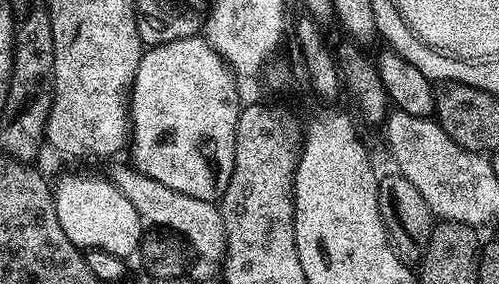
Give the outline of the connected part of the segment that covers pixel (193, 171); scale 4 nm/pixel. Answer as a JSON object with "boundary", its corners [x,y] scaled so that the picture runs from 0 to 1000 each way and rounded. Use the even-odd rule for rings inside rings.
{"boundary":[[[413,130],[365,134],[333,148],[321,162],[289,173],[283,211],[275,225],[271,278],[263,299],[263,482],[259,532],[263,528],[261,581],[291,620],[315,634],[315,648],[331,648],[331,662],[347,662],[347,676],[371,676],[371,690],[387,690],[395,704],[437,715],[445,701],[451,662],[459,662],[459,634],[467,620],[471,588],[471,440],[479,419],[483,356],[479,359],[479,303],[475,264],[455,215],[433,183],[415,148]]]}

